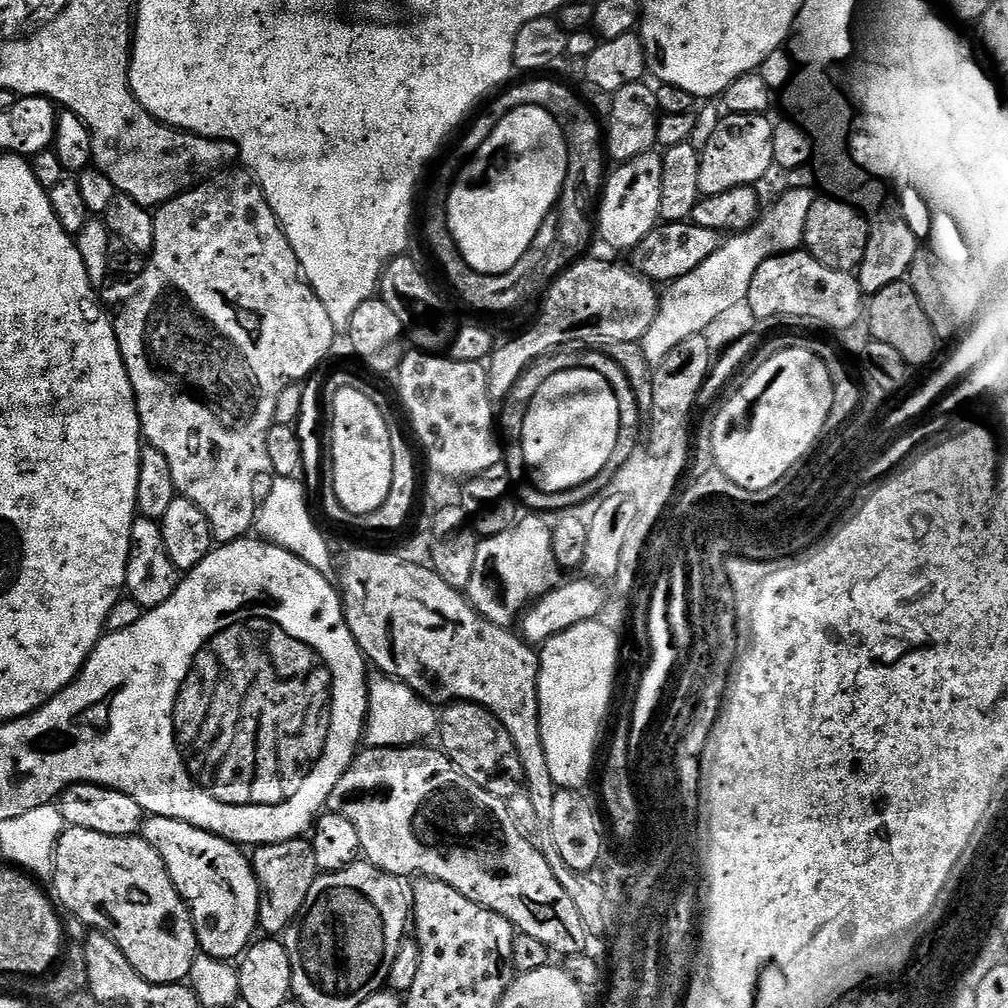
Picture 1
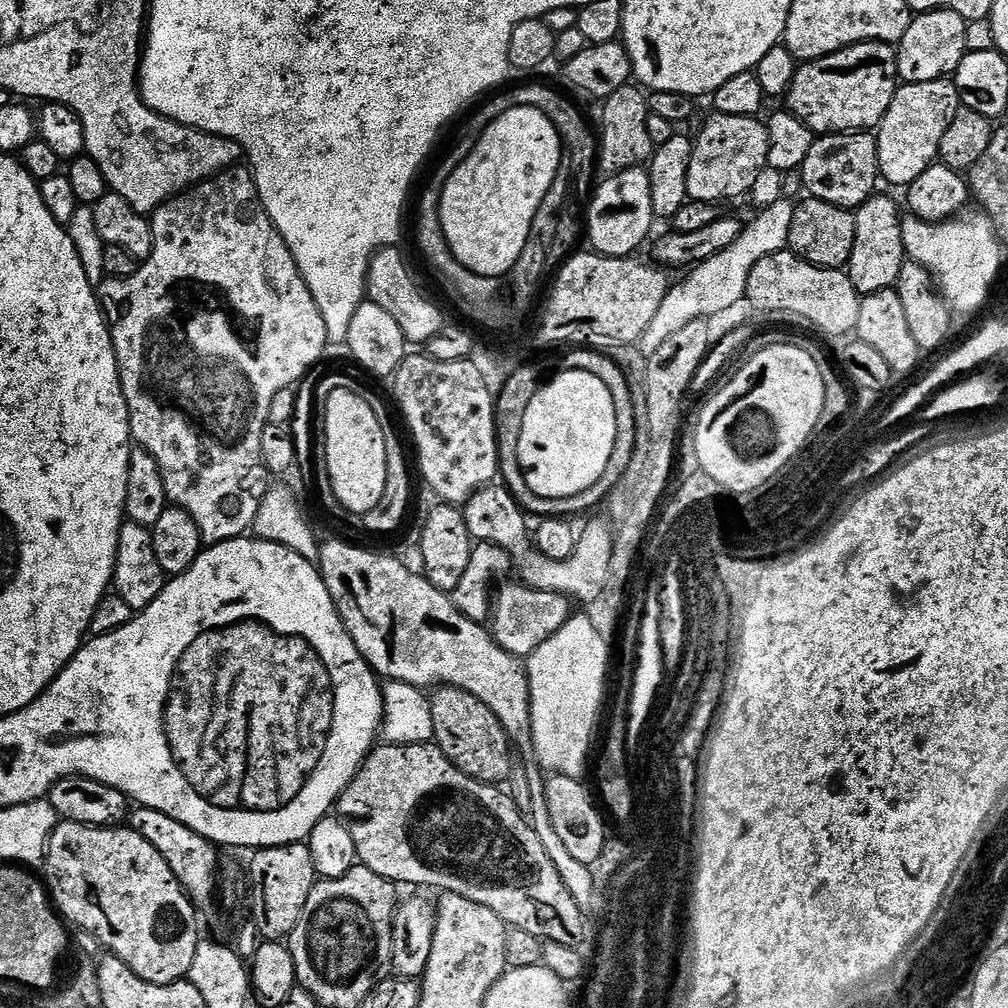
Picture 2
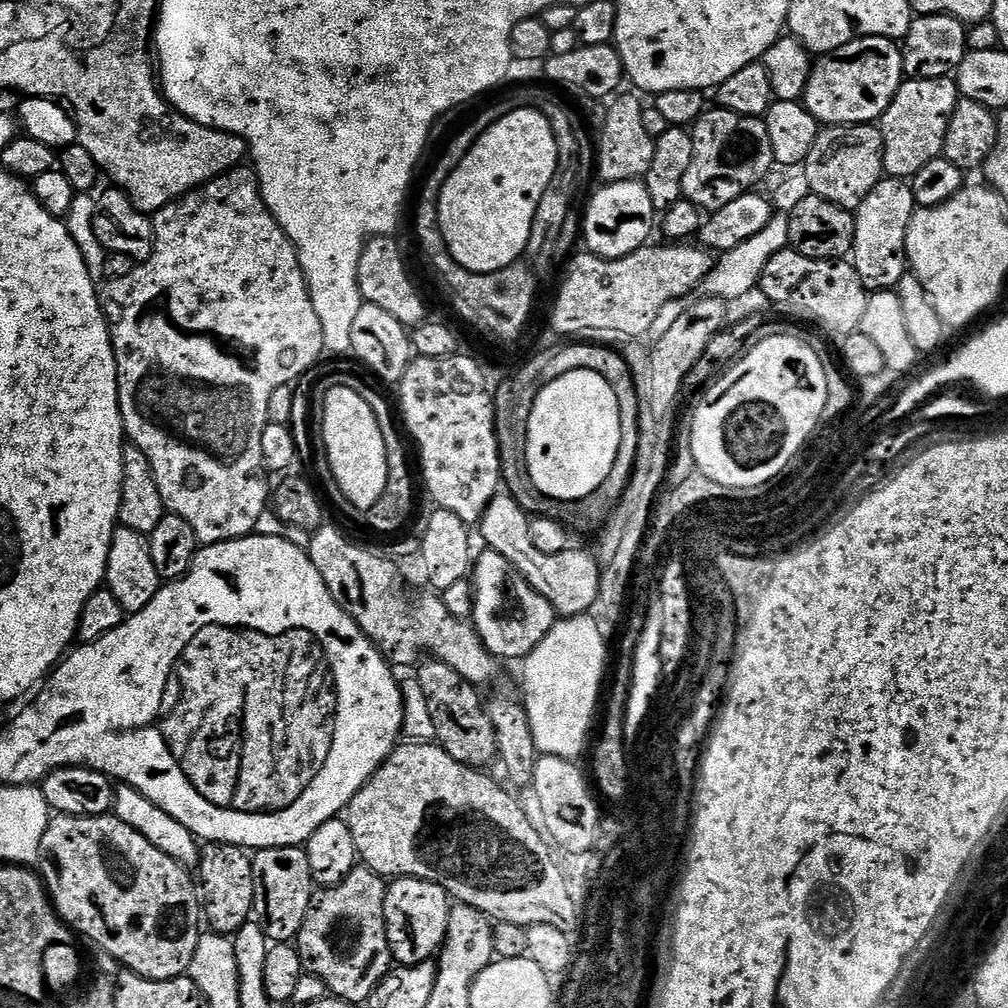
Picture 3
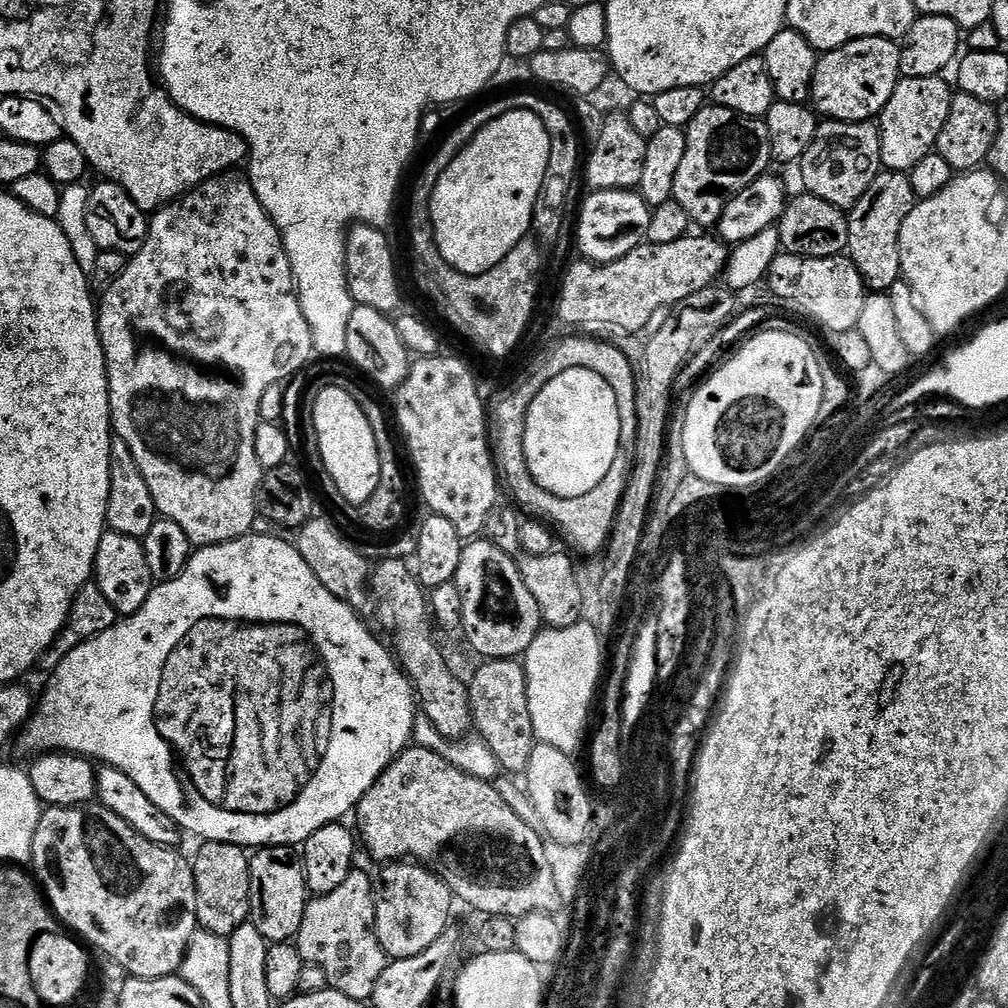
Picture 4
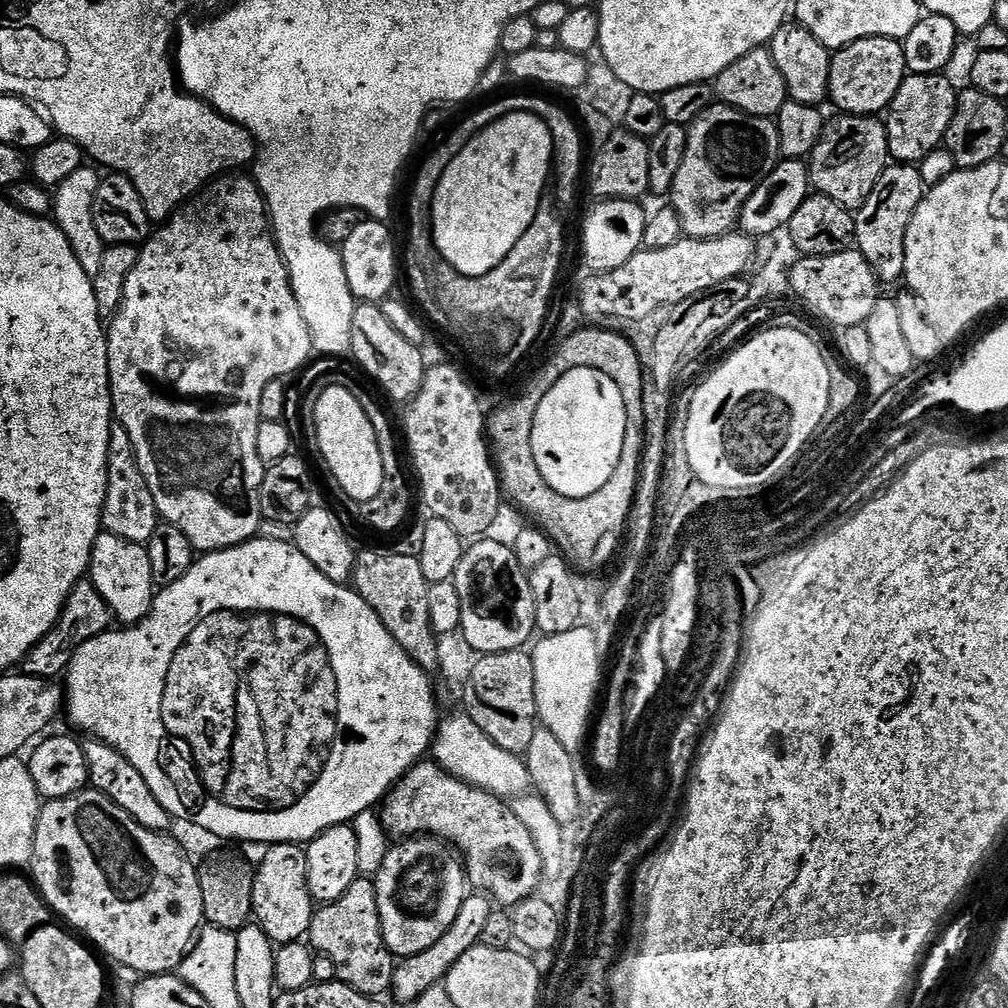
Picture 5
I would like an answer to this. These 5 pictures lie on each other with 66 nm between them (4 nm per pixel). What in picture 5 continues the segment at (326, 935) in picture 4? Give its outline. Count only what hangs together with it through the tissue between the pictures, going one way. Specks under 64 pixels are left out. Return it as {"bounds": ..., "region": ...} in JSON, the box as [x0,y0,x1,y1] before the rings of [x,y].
{"bounds":[307,878,394,998],"region":[[[358,878],[342,898],[317,907],[312,914],[307,939],[319,955],[334,962],[339,983],[348,984],[363,996],[373,998],[383,997],[383,992],[391,989],[394,957],[384,941],[376,886],[371,879]]]}

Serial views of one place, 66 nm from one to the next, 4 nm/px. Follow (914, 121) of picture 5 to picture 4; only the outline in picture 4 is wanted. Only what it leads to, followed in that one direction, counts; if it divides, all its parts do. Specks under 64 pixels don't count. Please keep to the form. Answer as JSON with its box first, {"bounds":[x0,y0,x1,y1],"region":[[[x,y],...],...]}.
{"bounds":[878,76,954,173],"region":[[[940,76],[901,79],[890,102],[886,102],[878,117],[882,138],[882,165],[887,171],[911,173],[914,166],[933,155],[942,128],[946,126],[946,118],[950,114],[954,88],[949,84]]]}

